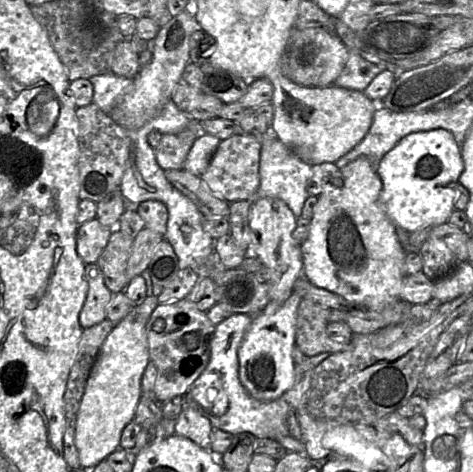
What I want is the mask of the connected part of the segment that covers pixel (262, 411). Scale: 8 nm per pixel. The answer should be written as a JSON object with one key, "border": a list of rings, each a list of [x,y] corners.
{"border":[[[232,314],[216,325],[211,339],[209,363],[183,396],[187,405],[194,405],[207,417],[213,429],[221,429],[233,435],[243,432],[256,438],[288,436],[287,416],[291,406],[284,397],[263,402],[252,397],[239,378],[239,346],[252,322],[253,316]]]}

